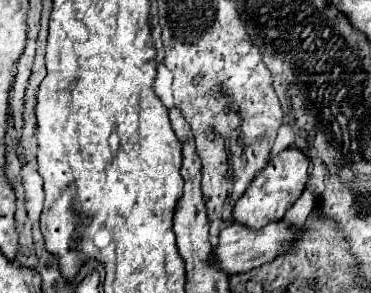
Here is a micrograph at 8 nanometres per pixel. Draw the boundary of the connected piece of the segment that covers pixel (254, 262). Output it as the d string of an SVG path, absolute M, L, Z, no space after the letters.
M274 222L274 224L268 224L268 226L264 226L262 230L258 230L258 232L250 232L248 228L242 228L242 224L230 224L226 230L222 230L220 232L220 236L218 236L218 244L214 246L214 254L212 254L212 258L210 258L210 264L214 264L214 266L218 266L222 272L226 272L226 274L230 274L230 276L234 276L234 274L240 274L240 272L248 272L248 270L252 270L252 268L256 268L256 266L262 266L262 264L266 264L266 262L270 262L276 254L278 254L278 250L280 250L280 246L284 244L284 242L288 242L288 240L294 240L294 238L300 238L300 234L302 234L302 228L288 228L288 226L284 226L282 222Z

